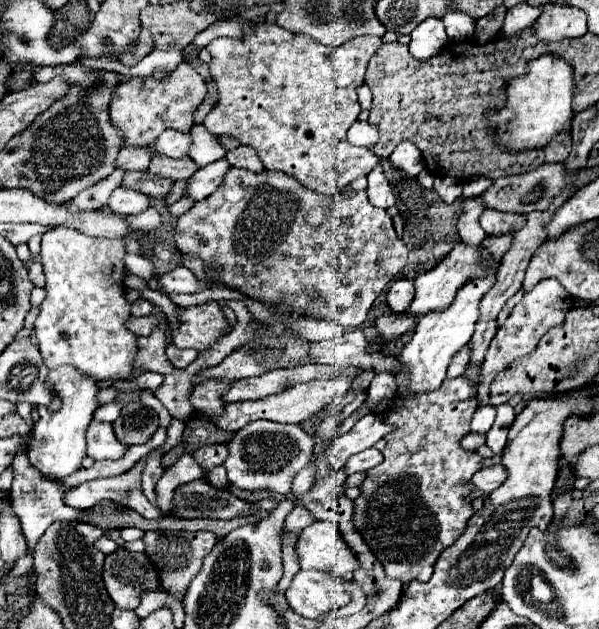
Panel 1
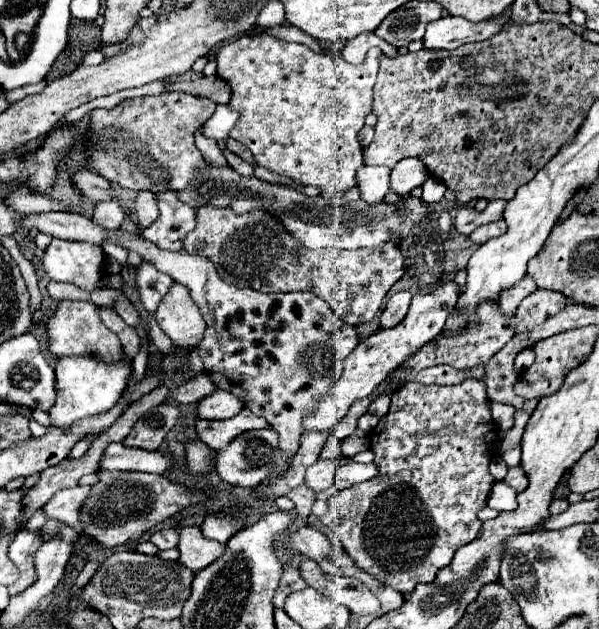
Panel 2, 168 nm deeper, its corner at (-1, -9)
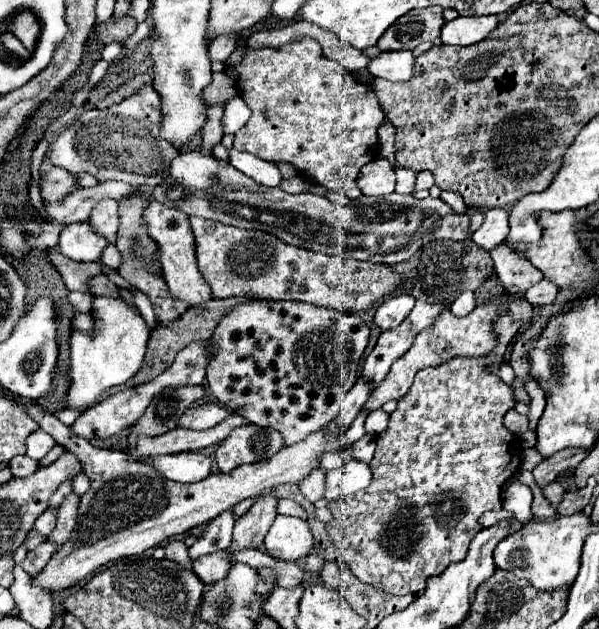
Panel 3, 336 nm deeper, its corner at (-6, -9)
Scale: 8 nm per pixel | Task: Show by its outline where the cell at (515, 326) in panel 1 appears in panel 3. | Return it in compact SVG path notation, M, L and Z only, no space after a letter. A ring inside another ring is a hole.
M542 279L540 283L536 283L526 291L526 301L532 305L546 305L546 303L552 303L556 295L558 295L556 285L552 285L552 281L548 279Z

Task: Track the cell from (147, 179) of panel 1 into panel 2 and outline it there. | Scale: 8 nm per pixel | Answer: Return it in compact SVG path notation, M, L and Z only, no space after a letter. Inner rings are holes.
M79 171L73 177L73 183L81 189L81 193L91 201L91 203L99 203L99 201L113 201L113 187L105 177L99 177L93 171Z

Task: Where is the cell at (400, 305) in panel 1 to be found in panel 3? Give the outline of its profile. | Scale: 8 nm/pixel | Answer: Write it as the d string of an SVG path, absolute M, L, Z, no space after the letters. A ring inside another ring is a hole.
M394 295L390 299L386 299L378 309L376 309L376 325L386 331L386 329L394 329L398 327L412 311L414 307L414 297L412 295Z

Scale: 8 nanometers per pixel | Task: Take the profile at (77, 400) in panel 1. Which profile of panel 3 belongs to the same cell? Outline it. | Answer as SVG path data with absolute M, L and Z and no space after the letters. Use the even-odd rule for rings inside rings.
M96 297L92 301L90 315L94 321L92 333L72 331L70 341L72 387L68 391L68 407L72 409L94 407L106 389L114 385L124 385L130 377L134 377L142 365L146 343L152 333L144 317L122 297Z

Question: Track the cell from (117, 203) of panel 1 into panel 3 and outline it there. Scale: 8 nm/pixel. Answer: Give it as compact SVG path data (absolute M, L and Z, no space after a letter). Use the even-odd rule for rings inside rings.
M102 199L96 203L96 207L92 209L90 215L90 223L94 225L94 229L106 237L110 243L114 243L116 231L118 231L118 201L116 199Z

